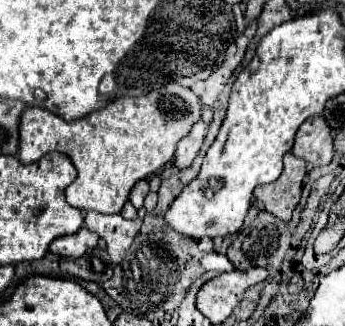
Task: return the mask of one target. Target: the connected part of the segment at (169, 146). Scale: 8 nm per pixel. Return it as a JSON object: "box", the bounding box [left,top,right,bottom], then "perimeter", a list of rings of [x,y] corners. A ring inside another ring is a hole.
{"box":[17,84,201,214],"perimeter":[[[167,84],[161,90],[153,90],[145,96],[139,98],[115,98],[111,104],[107,104],[103,110],[97,110],[81,120],[73,120],[73,122],[65,122],[63,118],[59,118],[57,114],[33,106],[27,108],[23,112],[21,118],[21,140],[19,140],[19,154],[17,158],[23,164],[31,164],[35,160],[41,158],[41,154],[47,152],[63,152],[71,158],[71,162],[77,168],[77,178],[67,186],[65,190],[65,200],[79,210],[97,210],[101,214],[117,214],[121,212],[131,188],[139,182],[149,178],[151,174],[159,172],[175,154],[175,146],[177,142],[187,136],[193,128],[195,122],[199,122],[201,118],[201,100],[199,96],[195,96],[189,88],[183,88],[181,84]]]}

